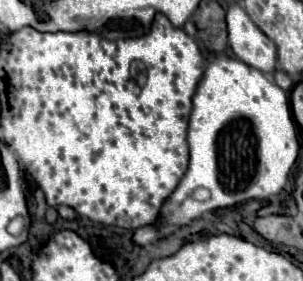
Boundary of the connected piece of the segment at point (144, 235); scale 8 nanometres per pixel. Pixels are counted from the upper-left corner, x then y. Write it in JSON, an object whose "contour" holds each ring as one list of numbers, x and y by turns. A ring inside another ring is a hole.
{"contour":[[140,227,136,233,134,233,134,241,138,245,146,245,150,241,156,241,156,229,154,227]]}

